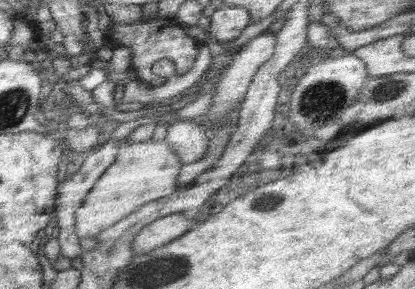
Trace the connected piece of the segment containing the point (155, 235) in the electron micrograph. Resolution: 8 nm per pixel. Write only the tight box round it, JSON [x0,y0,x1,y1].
[133,211,195,255]

